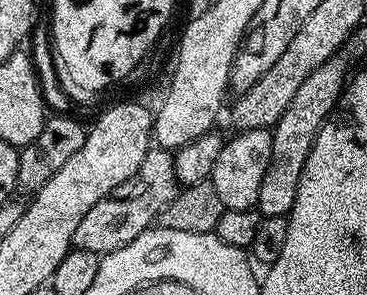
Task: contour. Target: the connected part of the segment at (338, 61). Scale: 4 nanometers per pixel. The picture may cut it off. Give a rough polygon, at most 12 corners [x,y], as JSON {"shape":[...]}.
{"shape":[[345,54],[310,74],[272,130],[257,211],[289,216],[316,133],[348,82]]}

